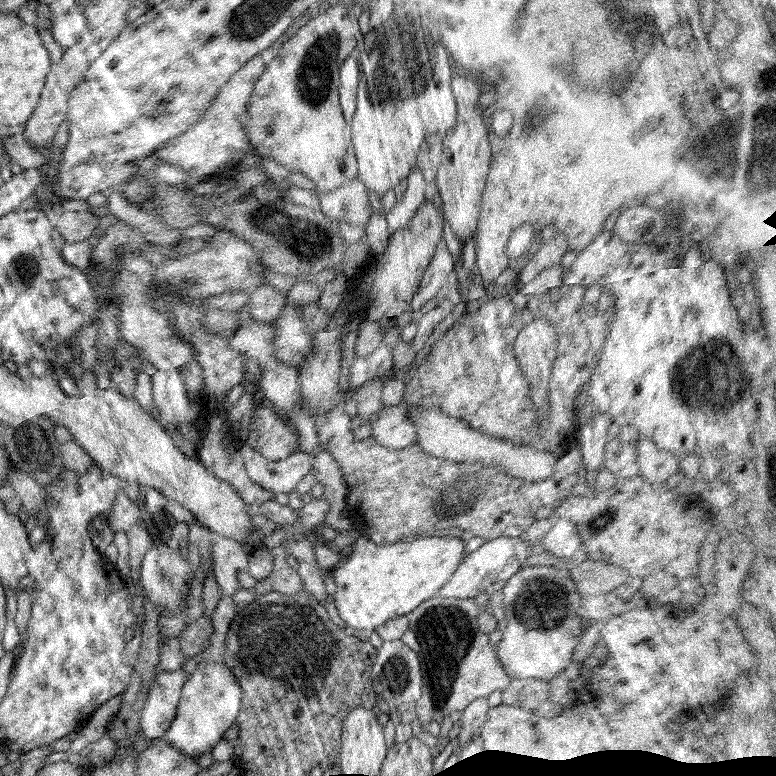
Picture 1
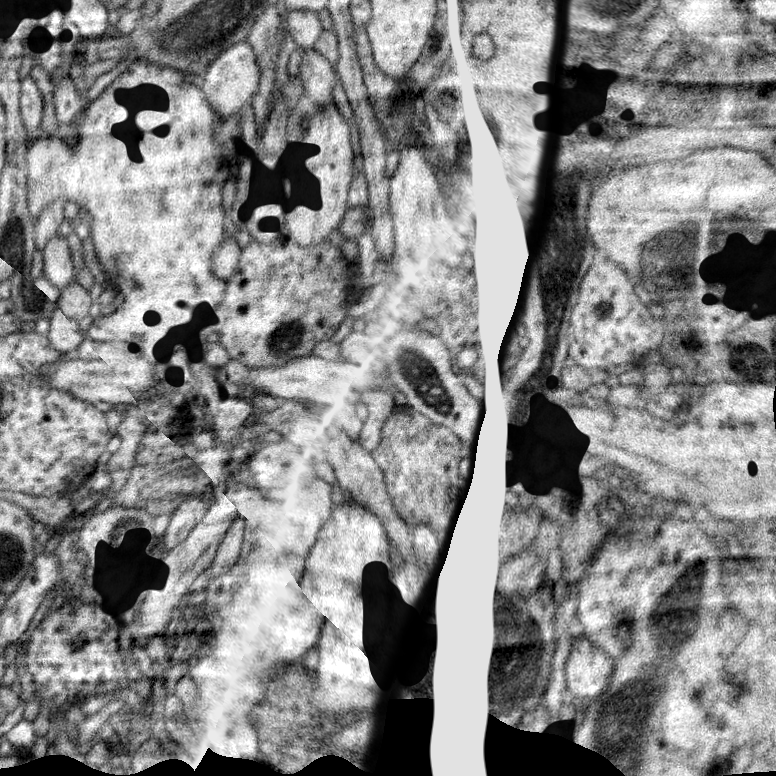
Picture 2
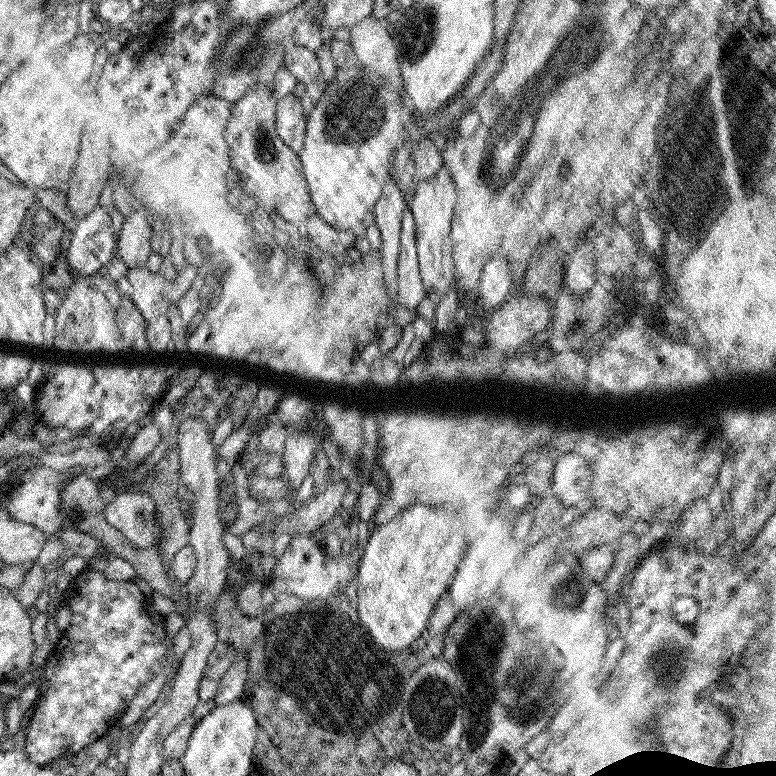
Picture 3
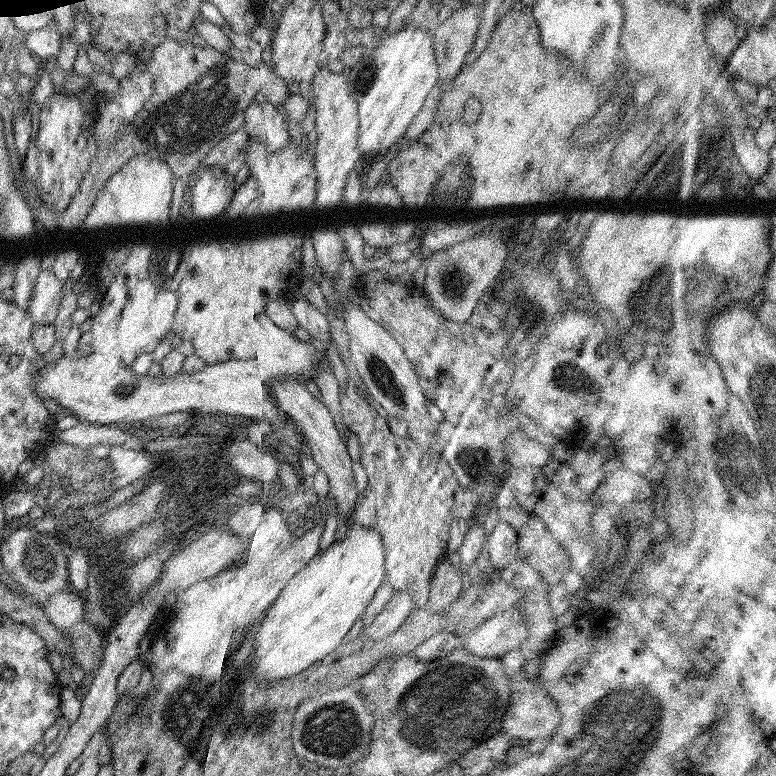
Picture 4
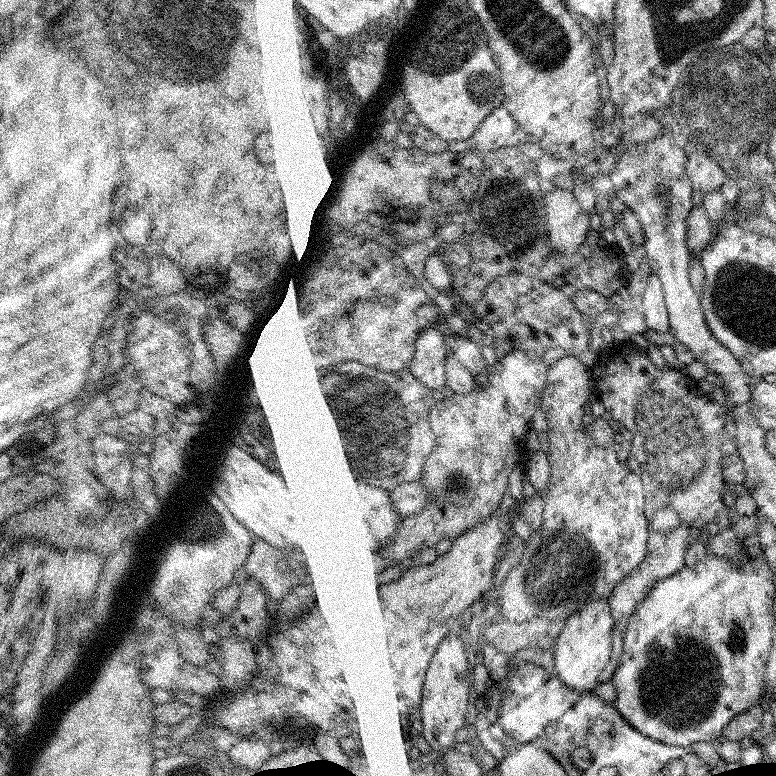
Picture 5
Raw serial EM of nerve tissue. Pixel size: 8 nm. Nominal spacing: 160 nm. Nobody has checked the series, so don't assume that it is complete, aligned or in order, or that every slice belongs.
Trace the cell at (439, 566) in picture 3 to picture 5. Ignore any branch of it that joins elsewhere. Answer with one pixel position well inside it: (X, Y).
(282, 514)

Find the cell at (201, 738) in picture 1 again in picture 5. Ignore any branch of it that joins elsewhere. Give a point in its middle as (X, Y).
(582, 646)

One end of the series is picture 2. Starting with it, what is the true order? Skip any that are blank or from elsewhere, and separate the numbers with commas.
2, 4, 3, 1, 5

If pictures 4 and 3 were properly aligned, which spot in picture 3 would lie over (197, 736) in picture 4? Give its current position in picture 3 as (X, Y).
(321, 682)

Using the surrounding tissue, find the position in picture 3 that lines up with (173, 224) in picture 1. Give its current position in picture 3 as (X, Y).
(204, 280)

